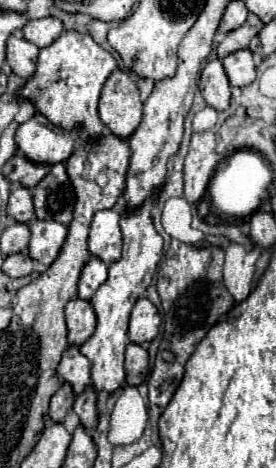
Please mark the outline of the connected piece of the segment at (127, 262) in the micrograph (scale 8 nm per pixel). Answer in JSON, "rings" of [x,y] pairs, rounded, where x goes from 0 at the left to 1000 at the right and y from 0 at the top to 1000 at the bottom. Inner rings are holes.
{"rings":[[[547,425],[518,434],[489,455],[438,455],[438,498],[446,498],[446,545],[424,562],[395,566],[395,592],[388,600],[351,618],[351,626],[330,639],[330,652],[351,673],[351,699],[344,712],[293,737],[293,754],[330,771],[330,831],[344,840],[388,835],[409,840],[453,823],[453,788],[446,788],[446,754],[467,733],[460,720],[460,694],[467,694],[467,669],[511,630],[511,618],[533,618],[547,609],[554,583],[569,579],[569,562],[583,553],[591,536],[591,511],[569,502],[554,472],[540,464]]]}

